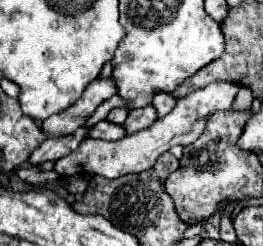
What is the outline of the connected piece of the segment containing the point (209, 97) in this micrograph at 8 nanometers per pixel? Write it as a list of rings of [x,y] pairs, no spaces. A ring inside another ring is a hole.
[[[224,81],[210,83],[208,87],[182,97],[176,103],[176,107],[164,119],[154,121],[152,127],[138,131],[134,135],[126,135],[120,141],[100,141],[100,139],[86,137],[84,143],[80,143],[80,147],[72,155],[66,155],[64,159],[56,161],[56,173],[60,177],[70,177],[70,175],[78,175],[84,171],[84,173],[92,173],[92,175],[102,175],[106,179],[118,179],[122,175],[146,171],[148,167],[152,167],[156,163],[160,153],[168,151],[172,145],[184,147],[184,145],[196,141],[198,135],[202,135],[202,131],[204,131],[204,121],[216,111],[228,111],[239,88],[240,85],[224,83]]]

